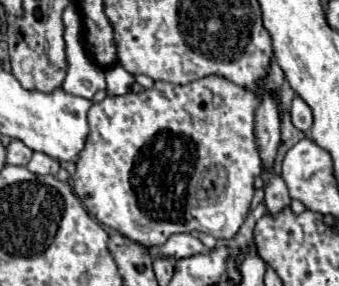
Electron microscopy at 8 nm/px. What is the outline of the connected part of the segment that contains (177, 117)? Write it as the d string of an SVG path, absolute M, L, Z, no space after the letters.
M219 75L187 85L155 81L151 89L139 93L107 95L87 111L89 135L75 161L73 189L95 219L141 245L161 245L171 235L189 231L229 239L245 221L255 195L255 179L263 173L255 139L257 107L259 99L253 91Z

